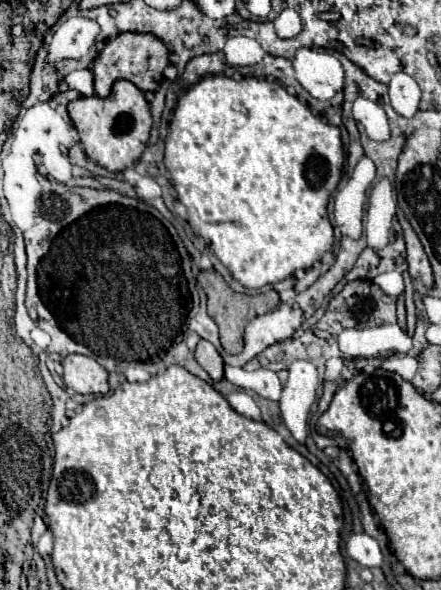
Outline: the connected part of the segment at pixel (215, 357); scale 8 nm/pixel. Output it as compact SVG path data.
M199 341L195 347L195 359L197 363L209 373L209 377L213 381L221 381L223 379L223 359L217 353L217 349L209 343L209 341Z

